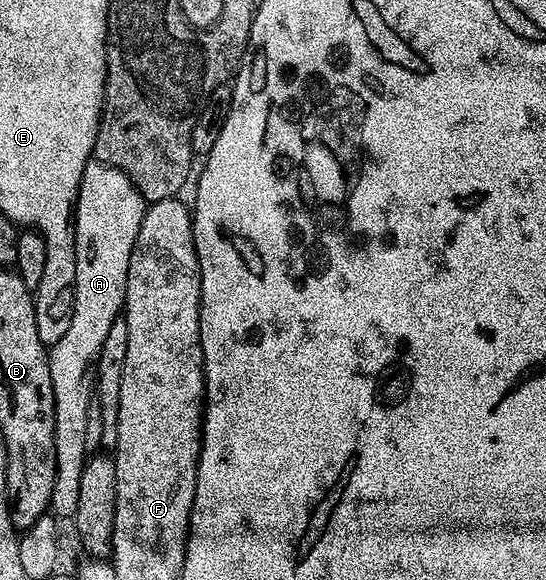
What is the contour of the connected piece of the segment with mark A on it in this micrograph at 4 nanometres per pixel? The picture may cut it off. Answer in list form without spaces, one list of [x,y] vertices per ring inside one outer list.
[[[94,159],[88,161],[81,175],[79,198],[75,204],[75,254],[77,255],[77,279],[75,280],[75,300],[71,313],[71,322],[67,330],[62,330],[57,343],[50,346],[47,362],[53,387],[53,403],[55,404],[55,482],[49,506],[56,518],[74,518],[77,511],[77,498],[81,492],[81,471],[87,461],[89,450],[85,439],[86,412],[93,400],[93,370],[95,359],[101,351],[101,343],[105,343],[105,335],[109,335],[109,327],[120,320],[123,312],[123,300],[127,290],[129,275],[129,259],[133,251],[133,243],[137,239],[137,231],[141,227],[141,219],[147,212],[148,202],[144,201],[138,185],[119,169],[111,165],[102,165]]]

